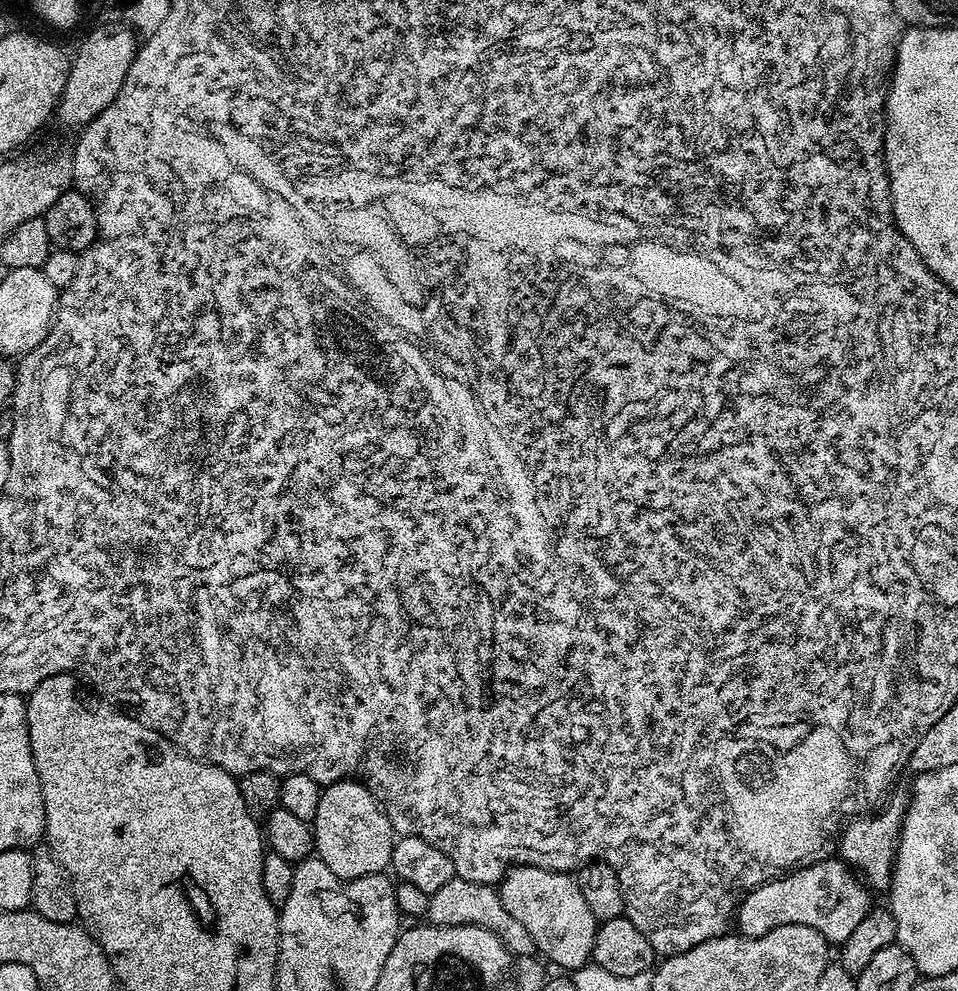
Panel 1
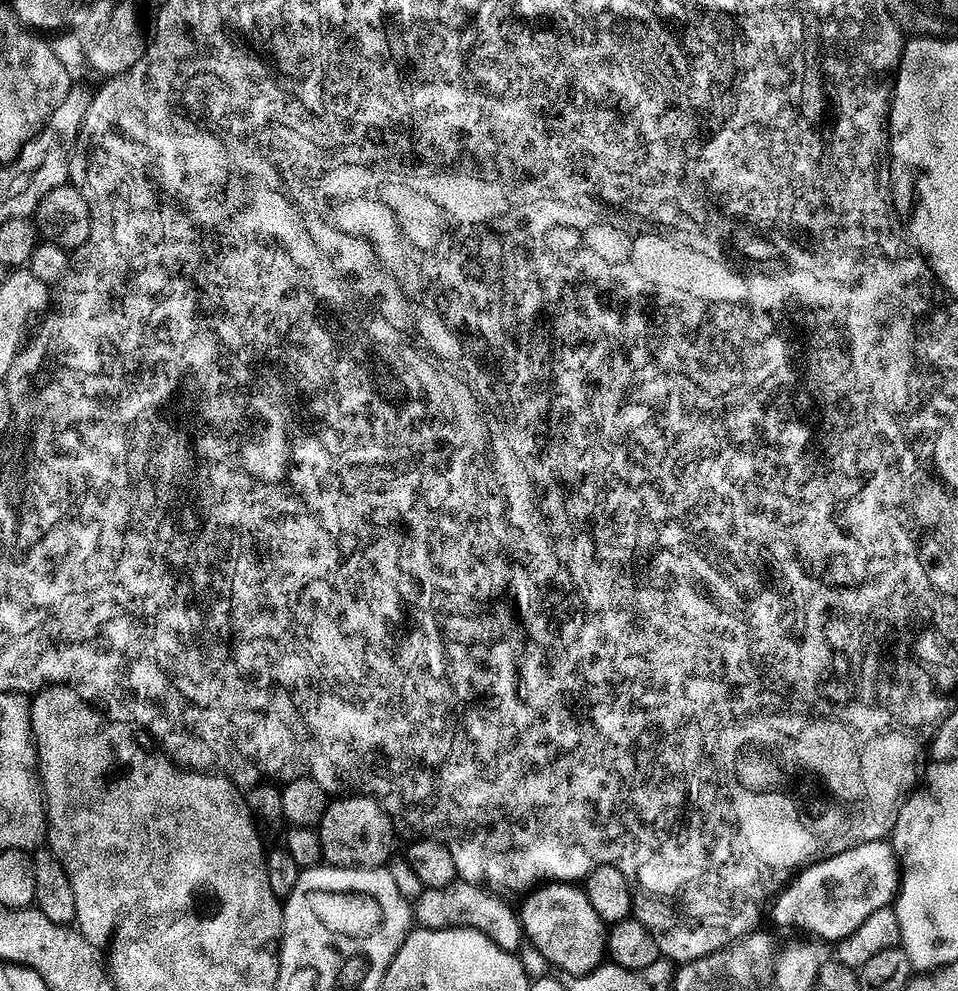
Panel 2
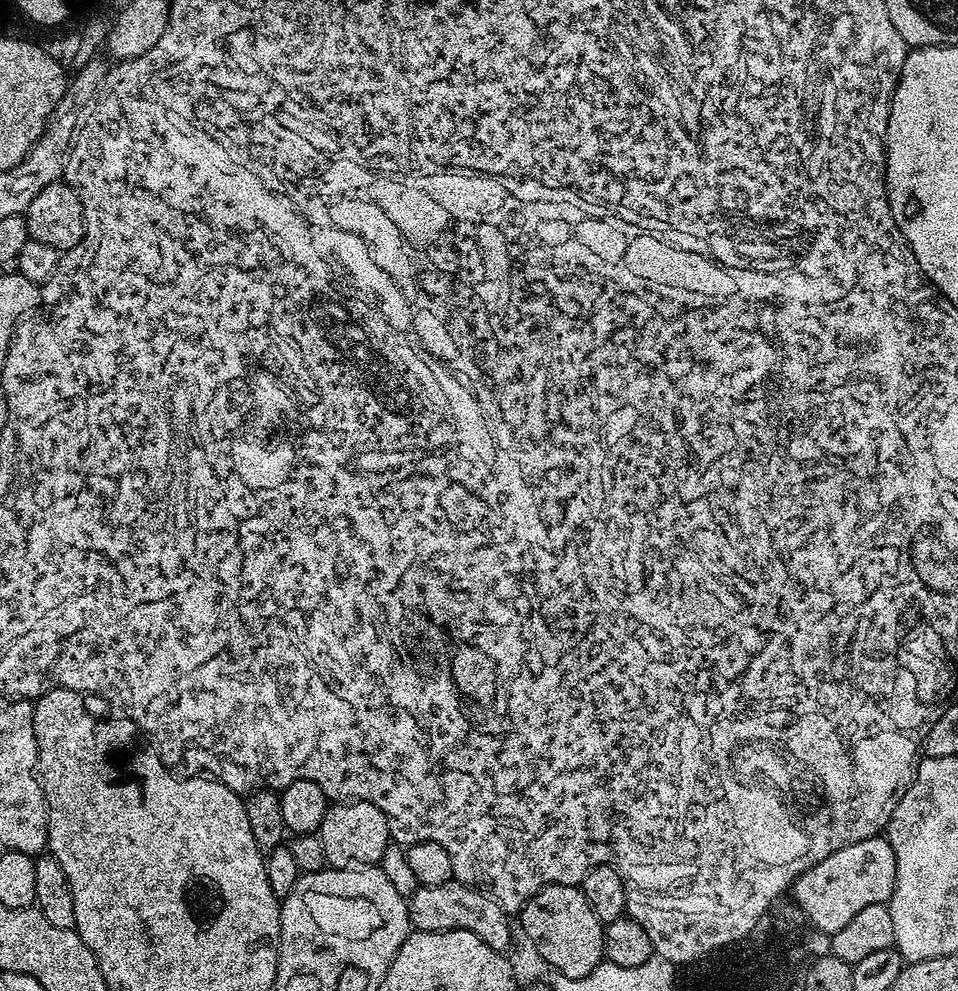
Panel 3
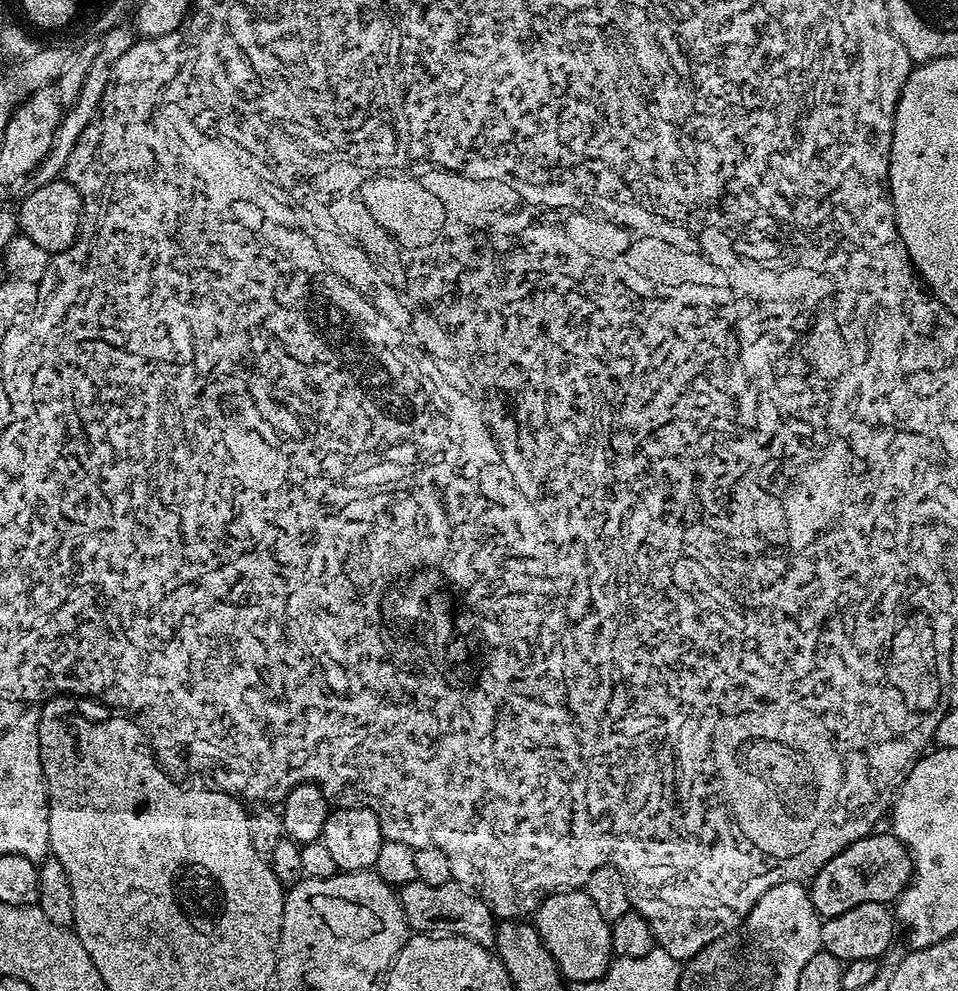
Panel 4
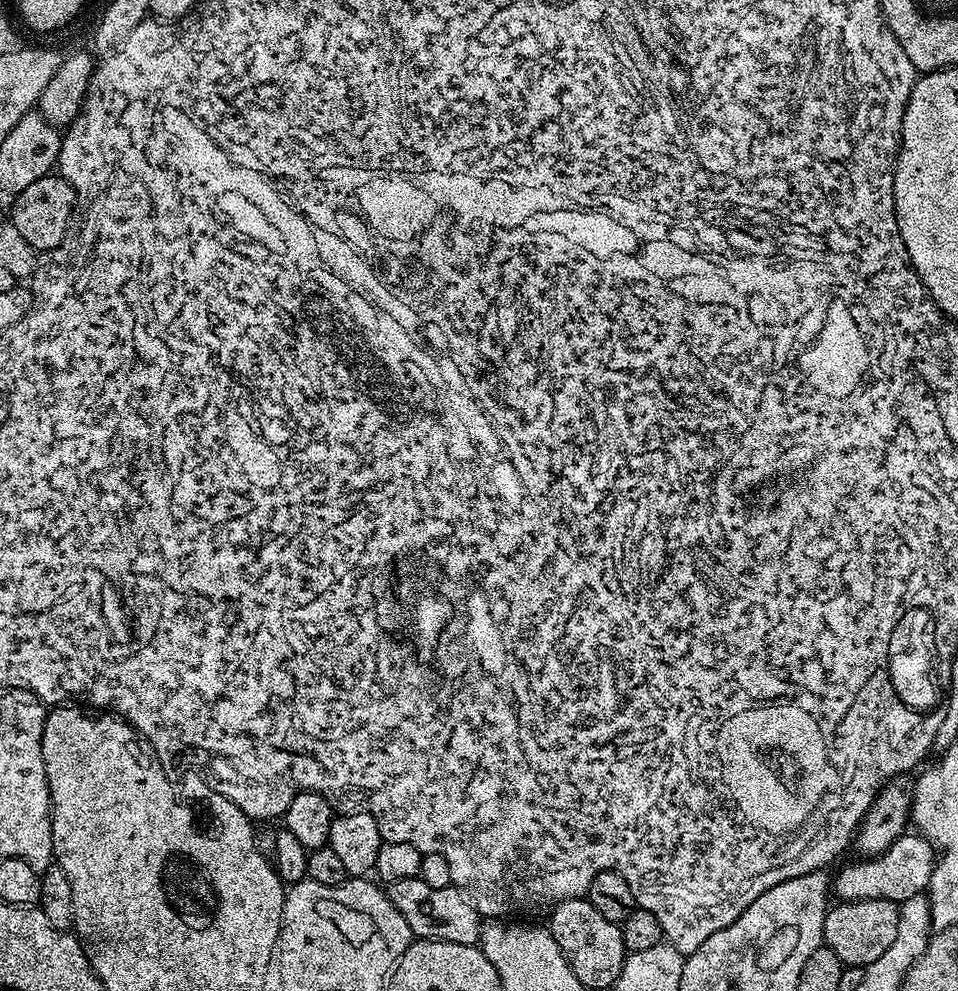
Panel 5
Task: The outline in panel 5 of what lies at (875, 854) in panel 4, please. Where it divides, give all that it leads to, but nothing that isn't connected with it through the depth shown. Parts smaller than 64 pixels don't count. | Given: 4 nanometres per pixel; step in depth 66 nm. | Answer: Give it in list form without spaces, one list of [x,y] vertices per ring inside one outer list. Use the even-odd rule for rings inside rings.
[[[905,834],[877,856],[860,858],[857,861],[857,864],[846,865],[831,881],[830,888],[837,901],[878,898],[903,902],[921,895],[927,889],[934,867],[934,849],[932,843],[923,836]]]

